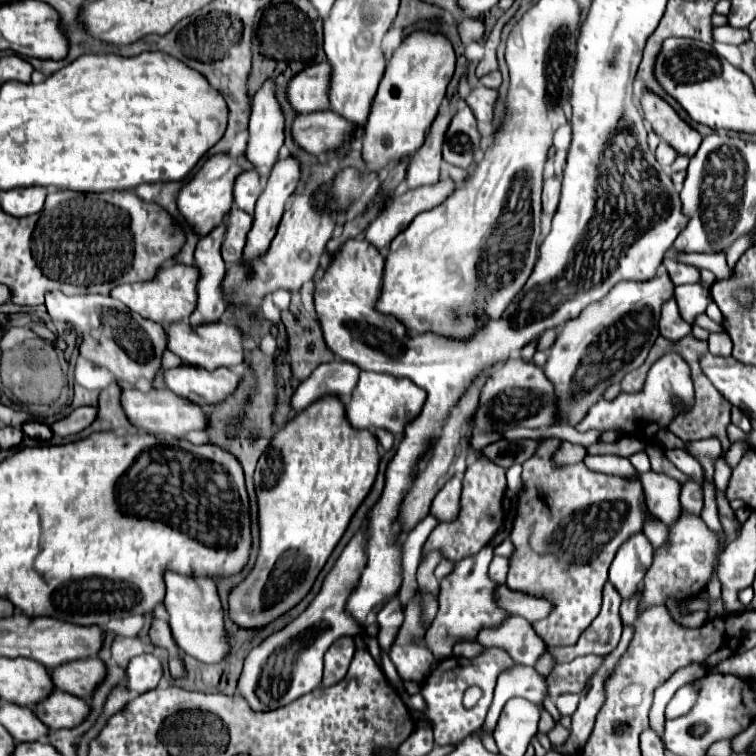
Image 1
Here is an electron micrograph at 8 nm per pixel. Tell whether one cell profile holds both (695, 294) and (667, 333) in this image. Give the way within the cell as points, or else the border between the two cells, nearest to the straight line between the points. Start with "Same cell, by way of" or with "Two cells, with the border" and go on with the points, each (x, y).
Two cells, with the border (673, 298), (677, 303), (678, 311), (680, 312), (682, 319), (686, 321), (687, 324), (693, 324)

